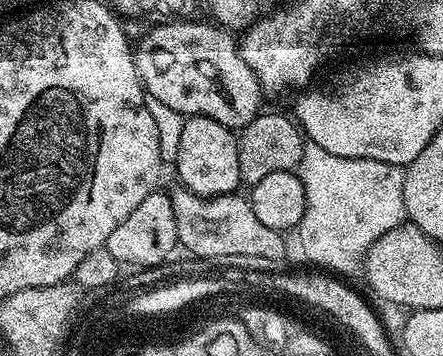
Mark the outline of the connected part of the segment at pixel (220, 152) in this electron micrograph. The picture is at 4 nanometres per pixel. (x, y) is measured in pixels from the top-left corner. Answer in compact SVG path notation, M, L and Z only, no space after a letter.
M189 115L182 123L180 148L176 163L178 178L185 189L205 198L235 193L243 185L241 178L239 139L215 118Z

